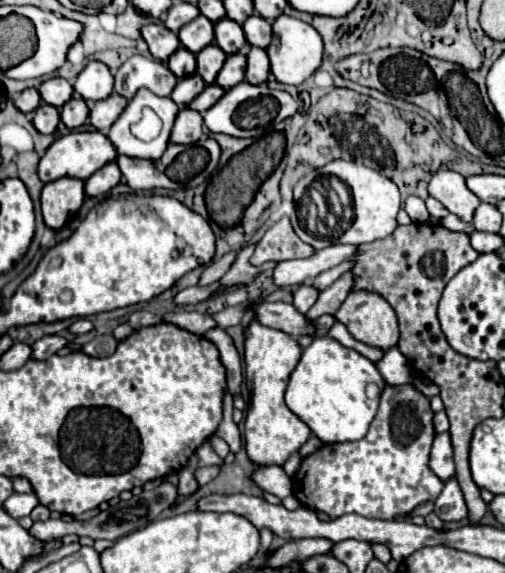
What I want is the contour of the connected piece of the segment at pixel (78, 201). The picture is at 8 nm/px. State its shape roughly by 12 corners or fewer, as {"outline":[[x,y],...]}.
{"outline":[[82,180],[42,190],[44,224],[60,230],[84,202]]}

